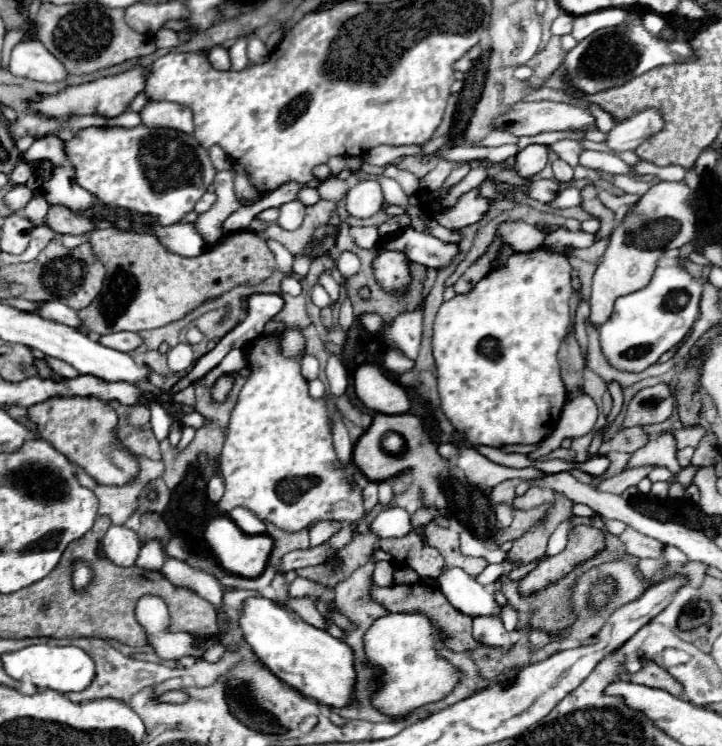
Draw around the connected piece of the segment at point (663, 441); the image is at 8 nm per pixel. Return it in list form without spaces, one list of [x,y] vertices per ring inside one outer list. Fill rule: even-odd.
[[[661,433],[653,439],[649,439],[649,443],[645,447],[641,447],[639,451],[635,451],[631,455],[631,459],[627,461],[625,469],[633,469],[633,467],[641,467],[641,465],[663,465],[667,469],[671,469],[673,474],[681,471],[681,465],[675,461],[675,439],[671,433]]]

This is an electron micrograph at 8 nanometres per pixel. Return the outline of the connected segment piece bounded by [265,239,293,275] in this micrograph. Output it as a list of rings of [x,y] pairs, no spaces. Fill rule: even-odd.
[[[265,239],[267,241],[267,245],[271,247],[271,251],[273,251],[273,255],[275,255],[275,261],[277,261],[277,269],[279,271],[283,271],[285,275],[289,275],[291,273],[291,263],[293,263],[293,255],[279,243],[279,241],[275,241],[275,239]]]

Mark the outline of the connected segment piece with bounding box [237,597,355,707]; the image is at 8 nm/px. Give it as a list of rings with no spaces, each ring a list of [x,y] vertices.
[[[265,597],[245,599],[237,623],[243,631],[243,639],[259,661],[283,683],[329,707],[345,707],[351,703],[355,667],[349,645],[331,637],[327,631],[305,623],[293,609]]]

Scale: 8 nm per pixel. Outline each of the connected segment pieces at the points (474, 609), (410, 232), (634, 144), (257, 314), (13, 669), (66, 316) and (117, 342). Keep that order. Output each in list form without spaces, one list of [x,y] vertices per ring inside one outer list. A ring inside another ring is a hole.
[[[443,567],[437,577],[439,591],[449,599],[449,603],[469,617],[477,615],[499,615],[501,607],[493,599],[491,587],[477,583],[475,577],[467,575],[459,567]]]
[[[403,227],[393,231],[387,237],[381,237],[375,247],[385,251],[401,251],[409,261],[421,263],[425,267],[435,267],[435,269],[449,265],[453,255],[457,253],[455,243],[439,241],[413,227]]]
[[[645,109],[637,115],[619,121],[611,131],[607,145],[613,151],[629,151],[637,149],[645,139],[653,137],[657,131],[661,131],[665,125],[661,111],[657,109]]]
[[[253,293],[253,295],[249,295],[247,301],[248,306],[245,319],[233,331],[229,331],[213,350],[209,351],[207,355],[203,355],[197,361],[197,365],[183,379],[179,379],[173,385],[171,395],[175,395],[177,391],[189,387],[191,383],[201,379],[203,375],[207,375],[209,369],[219,365],[231,349],[243,349],[245,343],[257,339],[263,333],[265,323],[271,321],[285,307],[285,301],[283,301],[283,297],[279,293]]]
[[[31,645],[19,651],[1,655],[3,669],[15,681],[31,681],[37,689],[53,689],[59,693],[83,691],[95,677],[93,659],[79,647],[59,647],[59,645]]]
[[[45,301],[41,307],[37,307],[35,311],[31,313],[37,313],[41,315],[43,319],[49,319],[49,321],[57,321],[61,325],[69,325],[69,327],[77,327],[81,321],[77,317],[77,311],[59,303],[59,301]]]
[[[119,331],[119,333],[109,333],[109,335],[101,335],[99,343],[123,352],[131,352],[141,345],[141,337],[137,333],[129,333],[129,331]]]

